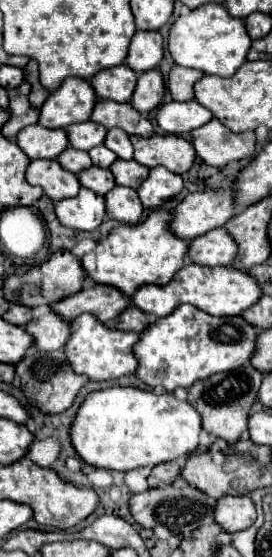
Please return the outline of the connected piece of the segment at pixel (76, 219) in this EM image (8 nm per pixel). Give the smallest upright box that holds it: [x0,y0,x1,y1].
[56,189,106,231]

